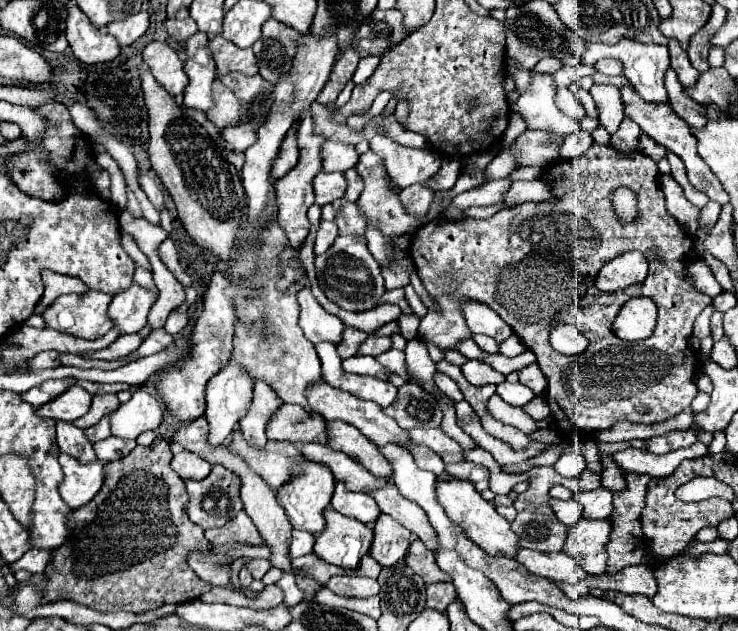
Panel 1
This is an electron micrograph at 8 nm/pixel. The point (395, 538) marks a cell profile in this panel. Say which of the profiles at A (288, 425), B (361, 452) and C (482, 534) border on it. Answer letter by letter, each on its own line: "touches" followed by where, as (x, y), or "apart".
A: apart
B: apart
C: apart

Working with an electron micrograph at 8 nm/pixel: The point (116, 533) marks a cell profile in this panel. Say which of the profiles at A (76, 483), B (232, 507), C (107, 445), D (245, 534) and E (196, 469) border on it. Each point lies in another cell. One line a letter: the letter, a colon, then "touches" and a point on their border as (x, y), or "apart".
A: touches (96, 493)
B: touches (187, 512)
C: touches (121, 457)
D: touches (206, 538)
E: touches (174, 470)

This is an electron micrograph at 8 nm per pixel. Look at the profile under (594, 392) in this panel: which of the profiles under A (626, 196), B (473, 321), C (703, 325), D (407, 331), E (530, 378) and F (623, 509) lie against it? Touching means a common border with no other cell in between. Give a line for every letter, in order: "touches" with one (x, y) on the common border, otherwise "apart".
A: touches (613, 210)
B: touches (489, 307)
C: touches (696, 317)
D: touches (418, 327)
E: touches (544, 376)
F: apart

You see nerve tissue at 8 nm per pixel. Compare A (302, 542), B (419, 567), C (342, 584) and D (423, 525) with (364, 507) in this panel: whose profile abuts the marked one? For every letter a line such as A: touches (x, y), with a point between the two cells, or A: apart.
A: apart
B: apart
C: apart
D: touches (375, 502)

